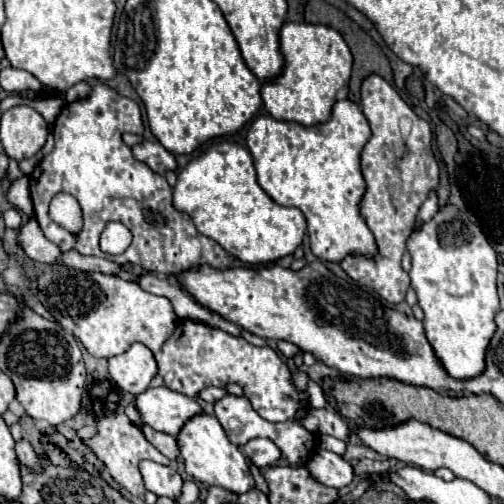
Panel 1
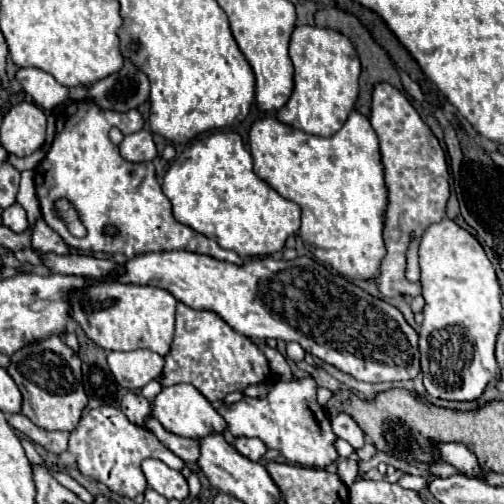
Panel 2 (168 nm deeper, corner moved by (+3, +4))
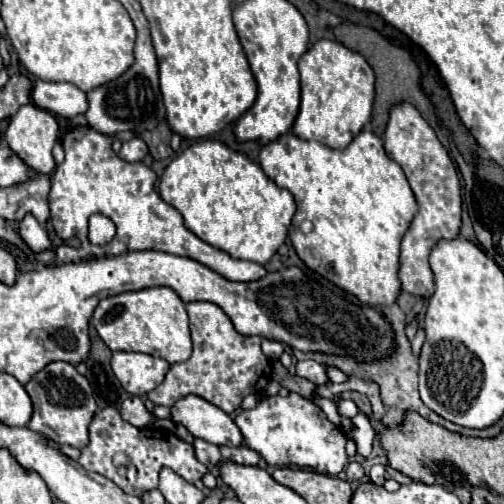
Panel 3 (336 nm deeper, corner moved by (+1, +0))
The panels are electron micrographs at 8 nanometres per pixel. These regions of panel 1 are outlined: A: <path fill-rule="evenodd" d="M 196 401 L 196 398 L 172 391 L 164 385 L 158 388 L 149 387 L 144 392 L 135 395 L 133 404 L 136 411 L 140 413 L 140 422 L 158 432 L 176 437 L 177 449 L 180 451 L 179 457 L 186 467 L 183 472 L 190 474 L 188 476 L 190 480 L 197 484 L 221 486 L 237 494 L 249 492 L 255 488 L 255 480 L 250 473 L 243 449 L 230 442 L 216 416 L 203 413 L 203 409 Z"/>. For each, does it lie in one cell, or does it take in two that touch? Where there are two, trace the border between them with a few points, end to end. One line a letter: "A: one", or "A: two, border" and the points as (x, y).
A: two, border (202, 413), (195, 413), (189, 417), (176, 433), (176, 436)

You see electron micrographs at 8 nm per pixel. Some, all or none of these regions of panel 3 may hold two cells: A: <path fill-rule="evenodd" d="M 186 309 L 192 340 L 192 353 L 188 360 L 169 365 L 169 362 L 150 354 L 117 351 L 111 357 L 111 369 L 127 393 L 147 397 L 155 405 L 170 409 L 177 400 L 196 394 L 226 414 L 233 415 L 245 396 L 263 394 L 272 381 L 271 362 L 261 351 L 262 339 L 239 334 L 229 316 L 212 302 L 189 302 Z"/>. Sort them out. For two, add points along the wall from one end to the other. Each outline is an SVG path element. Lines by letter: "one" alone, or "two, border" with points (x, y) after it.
A: two, border (170, 365), (162, 380), (147, 396)

